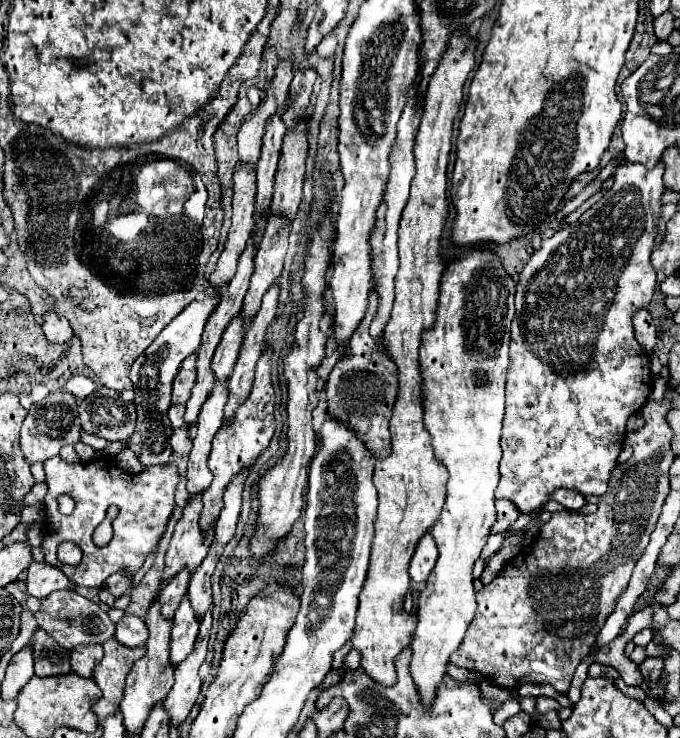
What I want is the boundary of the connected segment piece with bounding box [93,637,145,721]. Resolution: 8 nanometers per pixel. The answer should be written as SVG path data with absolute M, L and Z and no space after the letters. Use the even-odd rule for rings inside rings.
M115 637L105 643L105 657L93 669L93 679L103 691L103 697L95 705L95 713L99 721L103 721L109 713L113 713L119 707L119 701L123 697L125 675L129 673L133 663L143 655L145 655L143 649L131 651L129 647L121 647L115 641Z

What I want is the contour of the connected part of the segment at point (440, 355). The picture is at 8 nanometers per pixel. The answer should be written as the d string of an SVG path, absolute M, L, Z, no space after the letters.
M471 251L463 259L451 263L441 279L441 295L437 307L435 325L423 333L419 357L425 391L425 429L431 435L431 445L439 463L449 471L447 495L443 511L437 523L431 527L431 535L439 549L439 559L431 571L425 589L419 593L417 627L411 639L411 677L417 685L423 709L431 709L437 687L447 675L451 653L461 645L473 617L475 617L475 587L473 587L473 563L479 559L481 549L487 543L491 525L495 521L495 487L499 483L501 461L501 421L505 411L505 375L509 367L509 325L515 315L515 283L505 273L501 261L491 251Z

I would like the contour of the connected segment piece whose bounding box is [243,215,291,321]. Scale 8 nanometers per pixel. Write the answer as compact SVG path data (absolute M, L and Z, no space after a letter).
M273 215L269 217L265 235L261 239L255 257L255 273L251 277L251 285L243 301L245 321L249 321L259 311L263 293L269 289L269 285L273 285L279 279L283 271L289 231L291 231L291 221L281 221L281 217L273 217Z

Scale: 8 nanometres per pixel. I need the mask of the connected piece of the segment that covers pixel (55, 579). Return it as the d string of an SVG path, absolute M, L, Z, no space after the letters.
M31 563L27 571L27 595L43 599L57 589L69 589L69 587L71 583L57 567L47 563Z

